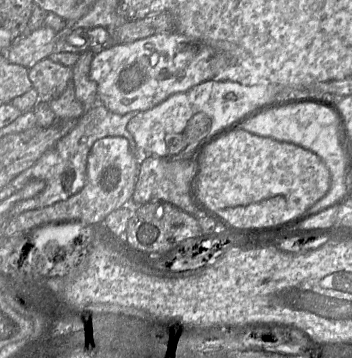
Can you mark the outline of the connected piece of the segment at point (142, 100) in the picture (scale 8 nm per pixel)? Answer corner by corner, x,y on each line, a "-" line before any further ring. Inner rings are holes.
173,31
153,34
129,43
113,44
94,54
90,64
90,77
97,85
98,101
119,115
146,111
173,94
185,92
213,79
227,65
227,58
215,54
209,47
194,51
191,46
198,44
-
182,47
187,48
187,51
194,51
196,56
193,59
182,59

